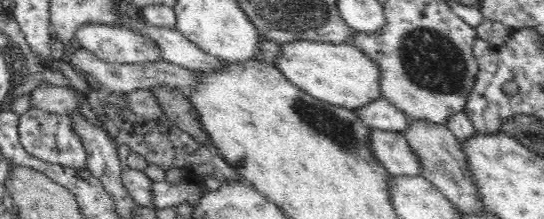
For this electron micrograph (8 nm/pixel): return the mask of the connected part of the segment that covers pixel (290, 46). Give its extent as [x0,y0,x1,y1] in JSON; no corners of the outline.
[276,40,381,111]

